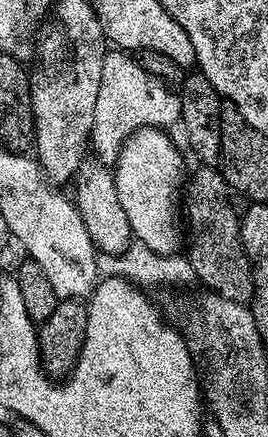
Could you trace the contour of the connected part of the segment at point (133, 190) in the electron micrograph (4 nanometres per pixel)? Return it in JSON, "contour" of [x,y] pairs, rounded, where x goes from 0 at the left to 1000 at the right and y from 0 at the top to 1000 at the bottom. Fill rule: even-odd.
{"contour":[[[582,288],[507,297],[451,334],[422,410],[444,439],[444,458],[459,467],[459,485],[474,485],[474,503],[489,503],[500,547],[549,558],[563,577],[657,581],[683,563],[683,419],[698,407],[698,387],[675,373],[675,352],[660,346],[657,330],[616,307],[627,304]]]}

